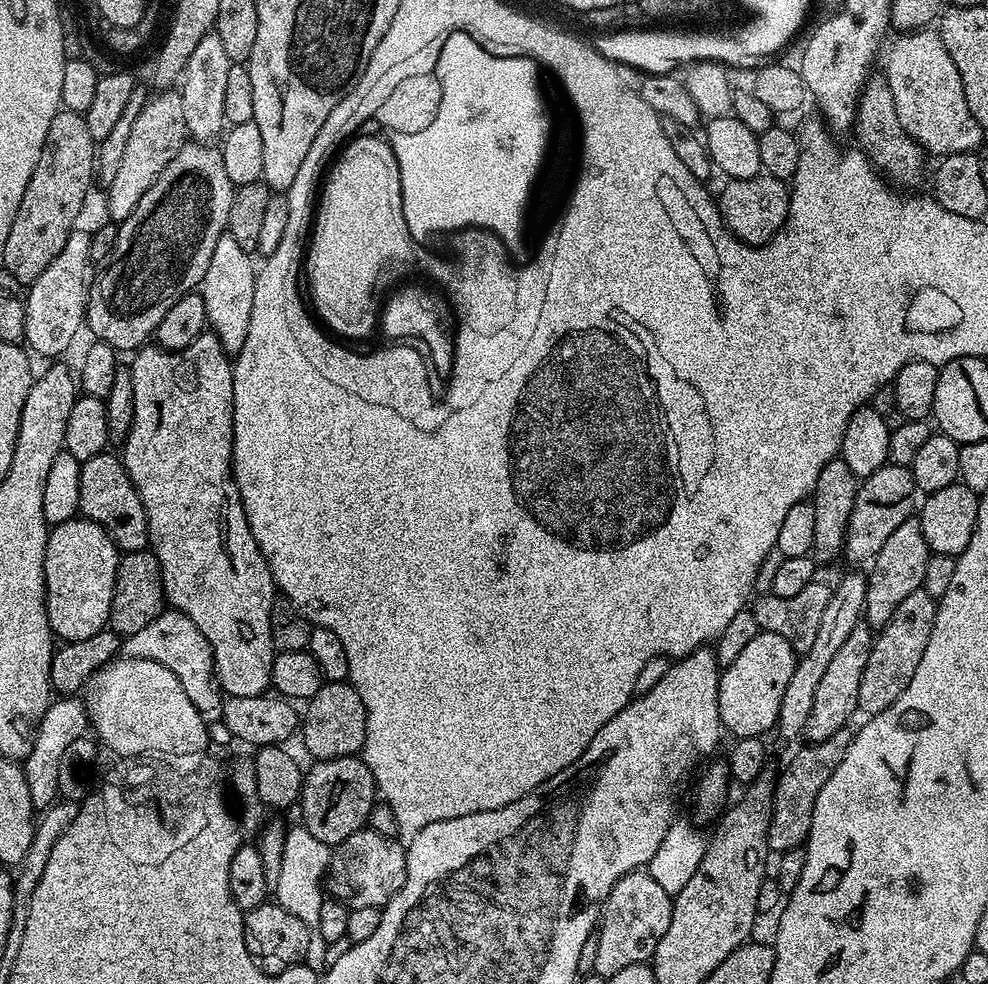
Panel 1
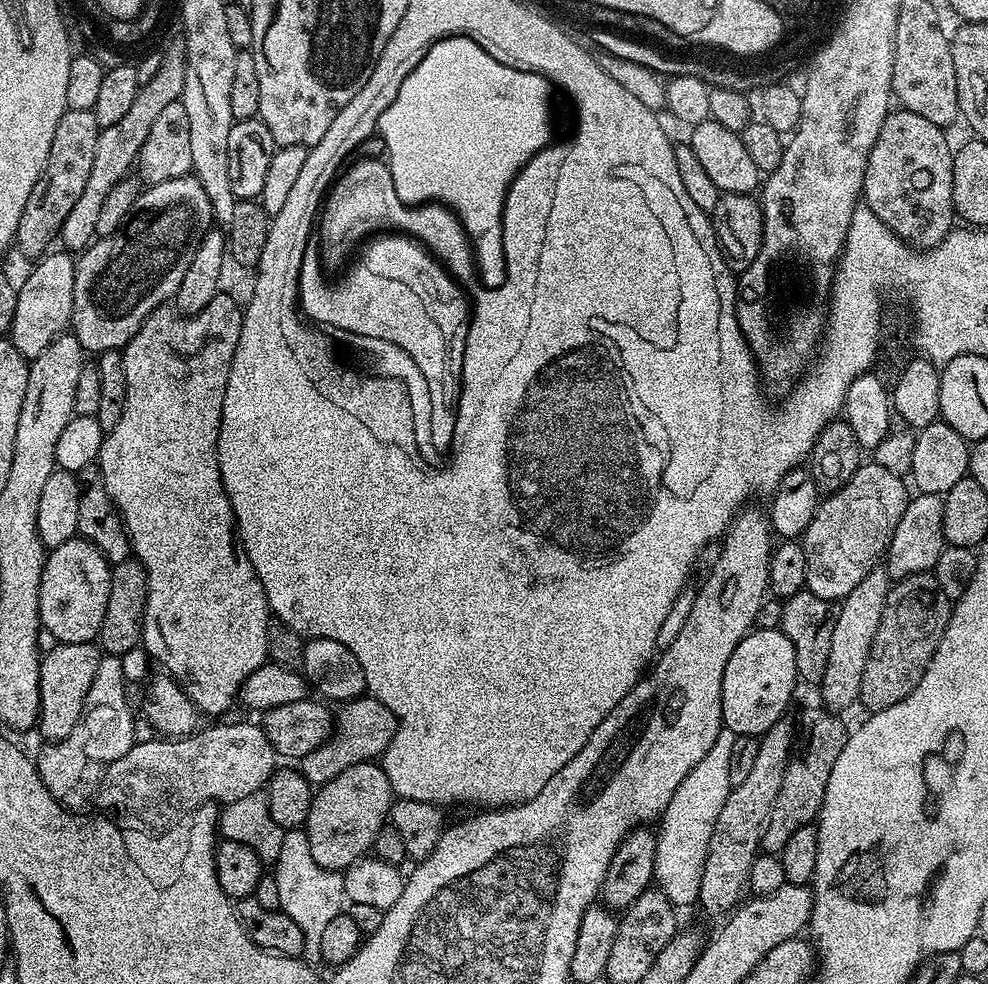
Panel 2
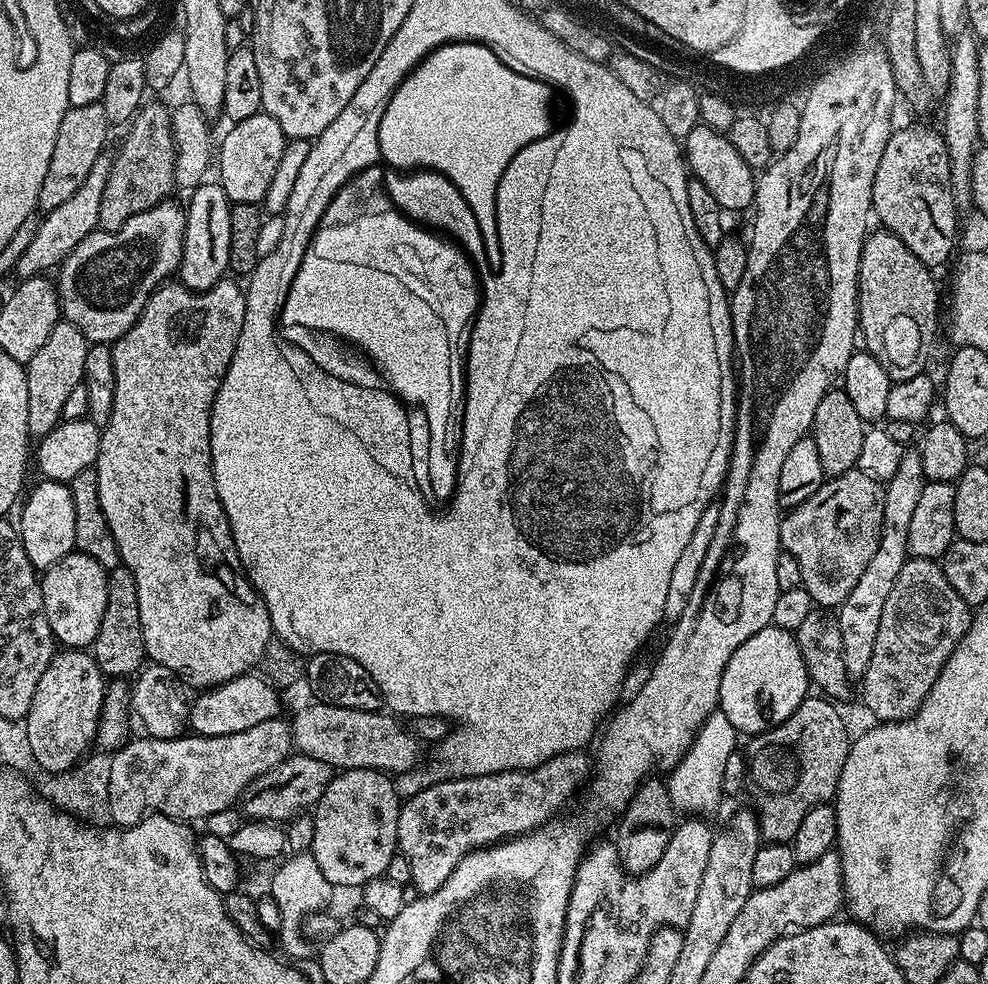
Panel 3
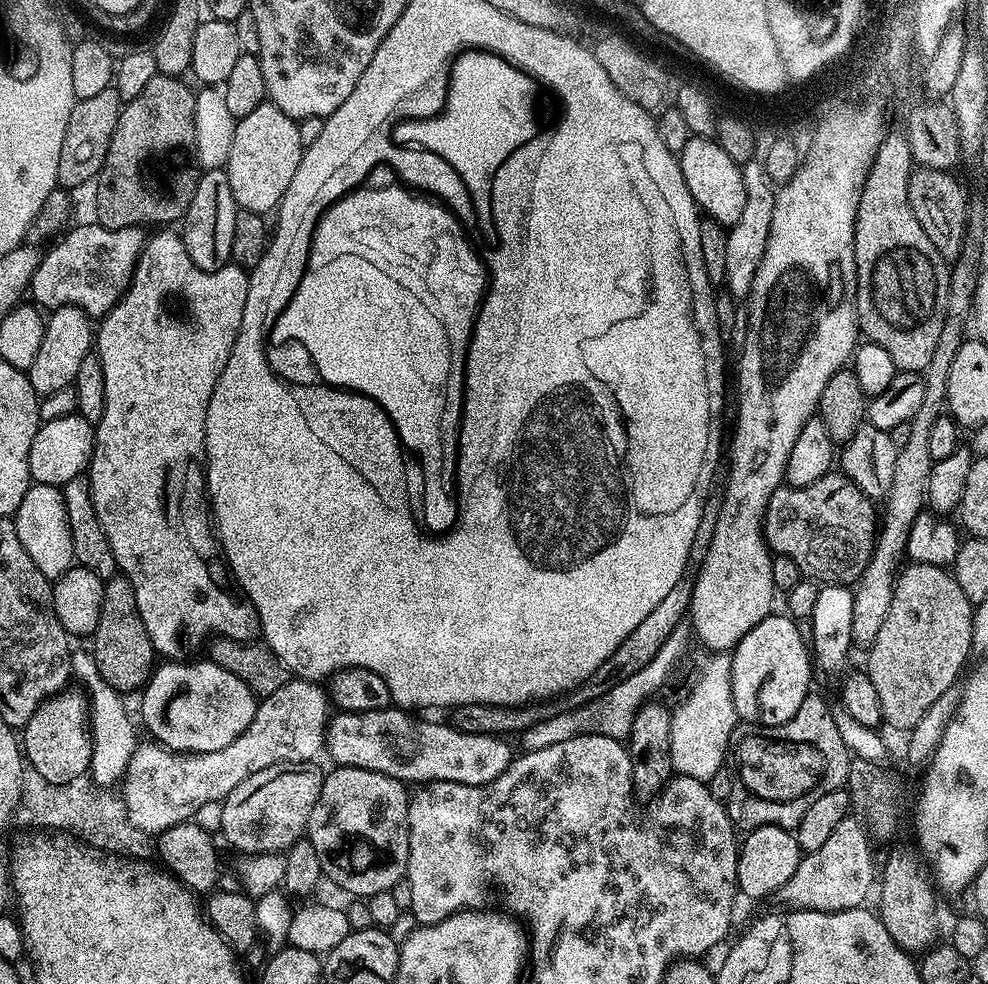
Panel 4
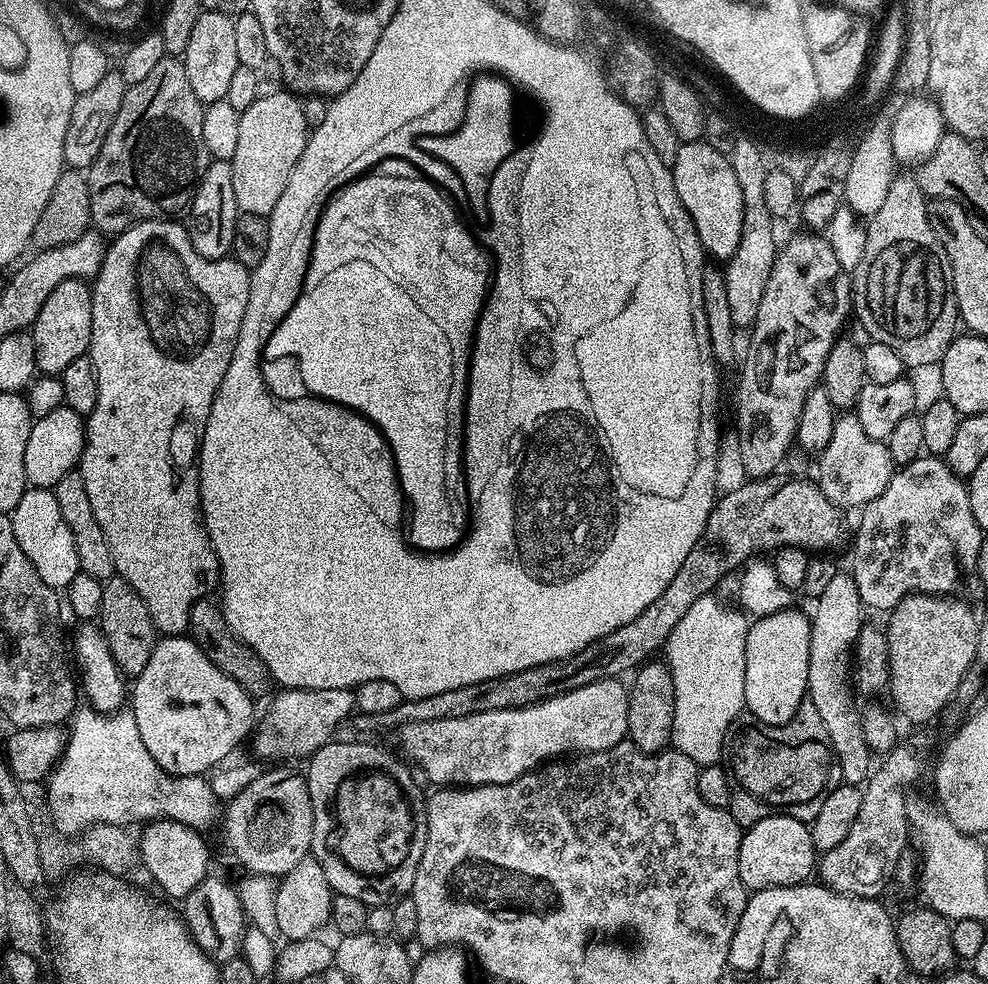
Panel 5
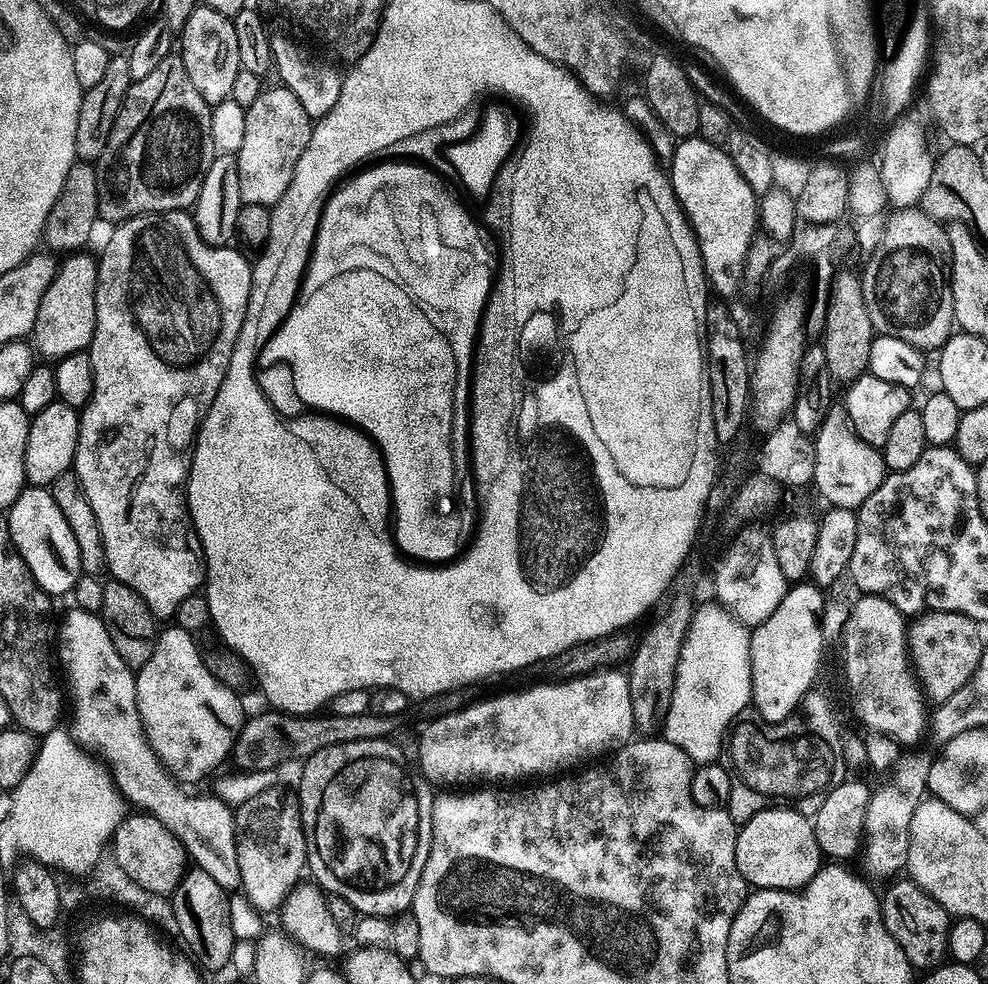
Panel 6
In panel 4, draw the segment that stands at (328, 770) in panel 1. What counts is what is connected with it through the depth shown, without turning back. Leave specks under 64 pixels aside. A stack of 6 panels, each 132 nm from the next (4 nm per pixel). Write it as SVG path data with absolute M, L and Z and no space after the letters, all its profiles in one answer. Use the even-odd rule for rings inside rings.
M343 766L333 767L333 772L329 771L322 782L322 794L318 794L318 802L314 802L314 810L310 814L310 822L306 839L314 846L318 854L321 873L325 877L332 879L345 890L350 890L358 898L367 898L379 892L391 892L393 886L398 881L405 879L408 874L408 855L410 854L410 842L408 841L408 802L410 799L409 789L405 781L395 780L386 774L378 774L374 770L362 770L361 768L345 768Z

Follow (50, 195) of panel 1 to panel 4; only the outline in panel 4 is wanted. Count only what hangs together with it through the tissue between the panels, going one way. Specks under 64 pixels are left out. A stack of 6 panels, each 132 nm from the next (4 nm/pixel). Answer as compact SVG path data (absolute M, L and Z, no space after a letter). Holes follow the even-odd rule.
M115 87L76 101L70 122L66 122L66 138L62 138L62 154L58 158L56 183L61 189L91 185L100 175L100 167L106 162L106 150L110 150L110 138L114 138L114 130L118 126L121 107L122 101Z

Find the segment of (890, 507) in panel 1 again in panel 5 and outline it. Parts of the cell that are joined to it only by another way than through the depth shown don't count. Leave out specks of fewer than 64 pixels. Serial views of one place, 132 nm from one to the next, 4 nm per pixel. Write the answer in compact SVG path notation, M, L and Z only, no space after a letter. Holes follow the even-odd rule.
M756 478L745 482L734 493L719 497L712 505L704 532L698 542L694 542L694 550L686 554L682 566L678 566L678 574L674 574L670 586L666 586L666 590L662 590L662 594L658 594L658 598L654 598L654 602L650 602L650 606L646 606L638 618L626 622L626 626L618 626L598 643L588 644L569 660L543 664L486 682L474 682L474 686L458 686L458 690L430 694L430 698L405 699L394 710L390 710L390 714L357 715L357 730L394 730L410 722L438 722L446 718L470 718L474 714L529 708L550 696L561 696L563 692L573 692L605 678L620 678L623 672L631 673L639 669L655 657L652 656L655 652L657 655L663 649L686 610L690 610L698 598L715 593L716 583L723 576L730 575L740 563L739 568L751 561L755 552L771 554L777 548L803 548L809 554L820 554L823 548L832 548L839 542L844 532L841 509L830 502L830 498L826 498L819 483L784 480L772 488L772 482L768 478Z

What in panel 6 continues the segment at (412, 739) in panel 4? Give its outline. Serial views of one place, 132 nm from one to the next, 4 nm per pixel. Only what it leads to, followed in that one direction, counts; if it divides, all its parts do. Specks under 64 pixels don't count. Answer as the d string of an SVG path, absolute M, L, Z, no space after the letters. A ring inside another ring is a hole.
M591 670L583 674L573 675L571 678L561 679L559 682L548 683L552 684L532 684L529 688L518 689L517 692L500 692L497 696L488 696L485 700L476 700L473 704L468 704L465 708L458 709L457 712L448 712L445 716L440 716L437 720L430 721L425 726L424 733L420 736L419 771L429 781L435 782L437 780L440 784L448 784L444 786L468 786L471 785L468 784L471 780L484 780L480 782L492 782L488 780L520 780L523 776L552 778L557 774L571 773L573 770L579 769L585 762L592 762L597 758L607 757L615 752L617 748L623 748L625 744L633 739L634 733L637 731L636 723L634 722L634 706L630 698L628 678L623 671Z

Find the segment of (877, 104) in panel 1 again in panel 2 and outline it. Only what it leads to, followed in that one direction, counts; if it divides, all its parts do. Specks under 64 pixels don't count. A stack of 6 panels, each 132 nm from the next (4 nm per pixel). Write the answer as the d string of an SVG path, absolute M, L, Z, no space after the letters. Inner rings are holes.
M899 110L889 111L888 116L882 122L882 130L878 134L878 138L874 142L874 146L870 150L870 158L866 162L866 170L864 171L864 191L862 193L863 203L871 210L871 212L881 220L890 231L899 236L906 244L918 249L933 248L942 242L942 238L946 238L948 233L953 231L954 209L952 207L952 158L954 155L953 145L948 145L948 136L941 125L934 122L926 122L921 116L913 116L907 111Z

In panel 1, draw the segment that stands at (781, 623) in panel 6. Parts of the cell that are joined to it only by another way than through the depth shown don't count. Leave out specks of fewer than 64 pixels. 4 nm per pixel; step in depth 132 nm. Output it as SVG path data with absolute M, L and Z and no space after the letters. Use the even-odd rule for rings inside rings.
M761 634L750 642L750 646L745 646L742 654L730 662L728 668L723 669L720 678L720 689L718 690L718 710L720 711L720 722L725 729L728 728L733 733L733 737L758 736L763 737L764 732L773 731L778 710L780 709L780 699L782 694L786 694L786 682L788 676L794 674L794 666L798 662L797 653L791 651L787 644L781 642L777 636Z

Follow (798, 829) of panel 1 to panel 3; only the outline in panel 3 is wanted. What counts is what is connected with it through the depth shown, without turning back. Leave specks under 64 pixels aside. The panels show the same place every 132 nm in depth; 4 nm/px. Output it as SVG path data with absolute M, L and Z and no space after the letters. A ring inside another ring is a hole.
M809 695L794 710L794 714L790 714L786 718L786 722L781 724L773 724L770 730L753 735L752 740L752 756L750 752L750 780L757 784L764 793L762 793L764 801L768 803L768 808L758 808L758 819L760 821L760 839L770 844L787 844L794 838L794 834L798 834L798 825L802 822L802 818L806 818L806 814L810 814L810 810L814 810L814 806L819 804L827 804L835 797L836 787L842 775L842 766L846 766L846 758L848 757L848 749L850 747L850 735L848 736L848 728L844 725L844 720L840 717L840 712L833 701L825 698L823 695Z

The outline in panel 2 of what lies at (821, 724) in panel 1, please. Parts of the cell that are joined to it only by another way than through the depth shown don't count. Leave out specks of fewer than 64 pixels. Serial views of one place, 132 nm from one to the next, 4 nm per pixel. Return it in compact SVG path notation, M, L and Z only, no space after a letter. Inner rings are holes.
M873 570L846 594L844 600L839 601L834 622L834 635L830 638L830 658L826 662L826 674L820 679L818 691L825 705L832 710L841 710L854 705L860 699L862 674L866 670L866 658L870 658L870 646L874 642L874 634L878 634L878 622L882 622L882 606L886 606L886 594L890 587L890 577L887 571Z

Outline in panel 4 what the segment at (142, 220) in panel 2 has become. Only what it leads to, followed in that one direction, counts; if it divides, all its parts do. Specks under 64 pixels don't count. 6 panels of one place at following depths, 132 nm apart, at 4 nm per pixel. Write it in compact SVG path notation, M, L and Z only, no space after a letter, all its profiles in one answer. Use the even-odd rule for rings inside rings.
M95 222L70 228L49 252L41 255L40 265L32 275L31 299L44 310L74 306L90 318L103 318L130 286L140 252L144 249L145 229L103 228Z

